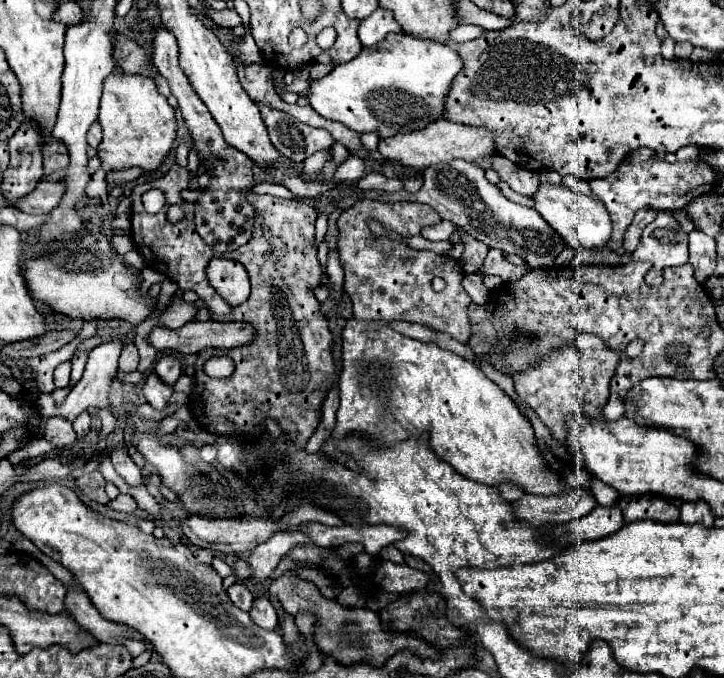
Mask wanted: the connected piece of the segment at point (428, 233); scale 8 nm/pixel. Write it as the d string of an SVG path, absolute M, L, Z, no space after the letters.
M441 221L435 227L427 227L421 235L429 241L449 241L455 233L455 225L451 221Z

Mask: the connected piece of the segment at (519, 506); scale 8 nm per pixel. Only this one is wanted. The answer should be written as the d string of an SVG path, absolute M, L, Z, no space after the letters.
M565 487L559 495L523 495L513 503L515 515L525 521L533 521L533 525L541 523L565 523L579 517L585 517L597 507L595 497L577 487Z

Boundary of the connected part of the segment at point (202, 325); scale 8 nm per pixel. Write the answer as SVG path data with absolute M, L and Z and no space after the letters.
M191 321L179 329L167 329L155 325L147 341L157 351L177 351L177 353L199 353L207 347L233 349L251 341L253 329L249 333L247 323L217 323L217 321Z

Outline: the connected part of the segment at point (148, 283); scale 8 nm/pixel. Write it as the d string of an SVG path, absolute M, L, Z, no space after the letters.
M144 268L141 271L141 279L143 279L143 281L140 286L140 294L146 295L150 287L155 283L162 283L165 276L154 269Z

